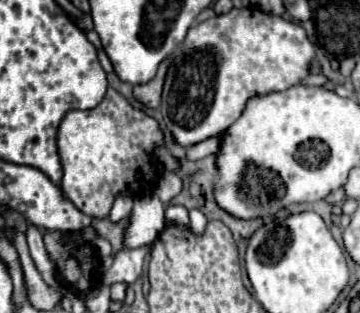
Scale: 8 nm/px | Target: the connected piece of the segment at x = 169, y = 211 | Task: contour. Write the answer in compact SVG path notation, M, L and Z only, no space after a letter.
M165 205L165 225L189 227L189 211L183 205Z

